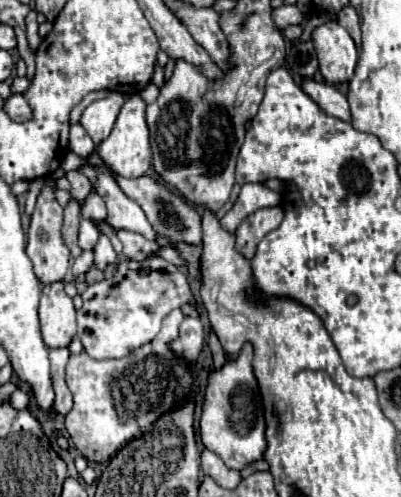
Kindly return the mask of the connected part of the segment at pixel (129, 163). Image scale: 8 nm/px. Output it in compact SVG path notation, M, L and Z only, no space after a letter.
M138 95L128 99L118 113L112 133L108 135L108 139L104 139L96 147L98 155L104 159L108 169L116 175L140 177L148 171L148 167L152 163L152 149L150 149L150 137L148 137L148 127L146 127L146 119L144 119L144 109L146 109L146 103Z

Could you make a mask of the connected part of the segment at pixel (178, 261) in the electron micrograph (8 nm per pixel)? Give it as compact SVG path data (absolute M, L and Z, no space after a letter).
M172 247L160 249L156 255L162 255L168 263L172 263L172 265L176 265L176 267L186 267L186 265L188 265L188 261L184 261L184 257L180 257L180 253L178 253L176 249L172 249Z

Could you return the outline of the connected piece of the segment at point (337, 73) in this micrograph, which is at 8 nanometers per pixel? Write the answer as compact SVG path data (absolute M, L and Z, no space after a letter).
M328 21L312 33L312 39L322 77L328 83L350 81L358 61L358 49L350 33L338 21Z

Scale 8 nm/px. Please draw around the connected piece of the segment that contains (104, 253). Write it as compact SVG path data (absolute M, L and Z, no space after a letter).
M100 235L98 243L94 247L94 263L96 263L96 267L104 269L104 267L112 265L114 261L116 261L116 253L114 253L114 249L110 245L110 239L106 235Z

